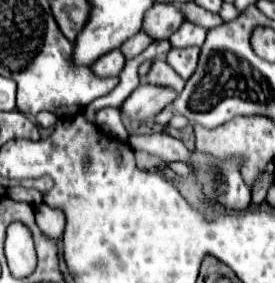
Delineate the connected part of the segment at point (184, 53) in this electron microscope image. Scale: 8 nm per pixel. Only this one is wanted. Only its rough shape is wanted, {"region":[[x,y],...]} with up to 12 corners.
{"region":[[172,48],[166,62],[188,80],[198,64],[200,48]]}

